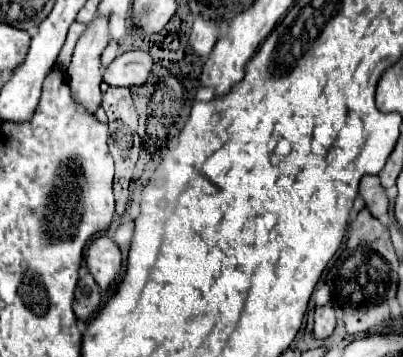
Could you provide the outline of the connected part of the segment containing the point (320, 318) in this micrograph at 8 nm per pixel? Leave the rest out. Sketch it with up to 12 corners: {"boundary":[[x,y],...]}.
{"boundary":[[331,306],[315,310],[315,338],[325,340],[335,330]]}

